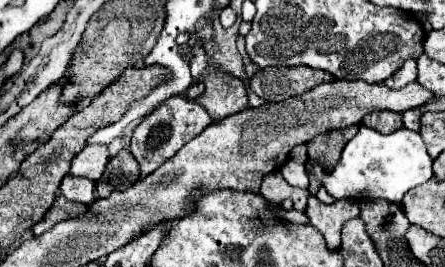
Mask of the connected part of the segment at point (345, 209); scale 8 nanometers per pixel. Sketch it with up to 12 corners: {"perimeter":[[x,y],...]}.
{"perimeter":[[308,198],[306,214],[330,250],[340,246],[340,230],[360,214],[358,202],[322,204]]}

